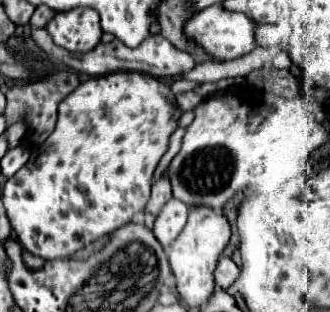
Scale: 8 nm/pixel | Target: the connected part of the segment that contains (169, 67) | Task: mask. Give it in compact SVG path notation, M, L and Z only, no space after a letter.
M31 27L31 33L33 33L33 39L37 41L37 45L51 57L59 59L61 63L65 63L67 67L79 71L79 73L87 73L87 75L93 75L93 77L99 77L99 75L107 75L107 73L115 73L115 71L137 71L137 73L145 73L145 75L151 75L151 77L175 77L175 75L183 75L185 71L191 71L197 63L195 59L189 55L189 53L183 53L179 49L175 49L163 35L153 35L153 37L147 37L139 47L131 49L127 47L123 41L119 39L113 39L111 43L99 43L93 51L89 53L67 53L67 49L63 47L57 47L53 41L51 41L51 35L45 31L45 29L37 29L37 27Z

